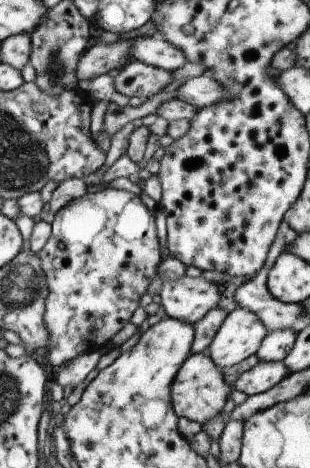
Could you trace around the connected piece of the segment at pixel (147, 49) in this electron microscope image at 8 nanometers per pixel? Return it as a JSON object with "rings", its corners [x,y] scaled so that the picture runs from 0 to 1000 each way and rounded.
{"rings":[[[510,75],[435,81],[419,124],[535,152],[571,150],[600,132],[600,120],[568,98]]]}

